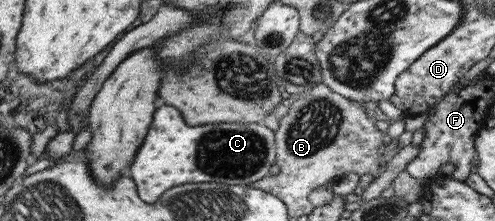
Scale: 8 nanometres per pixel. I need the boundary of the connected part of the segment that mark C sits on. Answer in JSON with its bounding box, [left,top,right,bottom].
[129,105,276,203]

